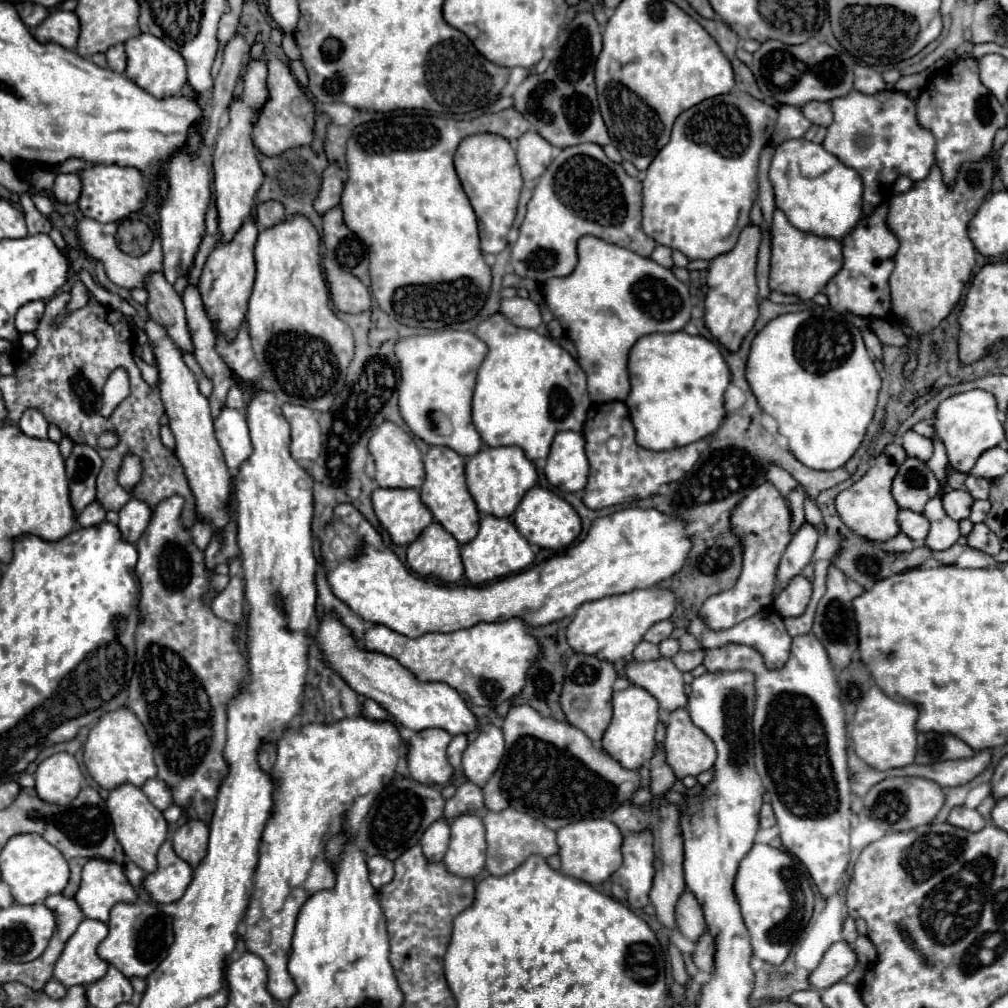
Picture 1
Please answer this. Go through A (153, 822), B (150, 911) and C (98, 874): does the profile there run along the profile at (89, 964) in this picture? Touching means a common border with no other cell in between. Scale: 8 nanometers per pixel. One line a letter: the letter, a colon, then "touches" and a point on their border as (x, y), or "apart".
A: apart
B: touches (99, 945)
C: touches (96, 919)

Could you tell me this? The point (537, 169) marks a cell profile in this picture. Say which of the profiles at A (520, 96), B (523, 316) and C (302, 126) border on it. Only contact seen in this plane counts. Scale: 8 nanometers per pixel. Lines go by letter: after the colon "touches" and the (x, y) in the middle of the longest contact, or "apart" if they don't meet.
A: touches (544, 138)
B: apart
C: apart

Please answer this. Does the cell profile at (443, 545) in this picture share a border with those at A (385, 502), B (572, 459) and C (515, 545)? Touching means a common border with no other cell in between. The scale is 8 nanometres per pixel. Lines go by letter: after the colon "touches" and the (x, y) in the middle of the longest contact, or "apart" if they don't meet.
A: touches (421, 532)
B: apart
C: touches (462, 560)

